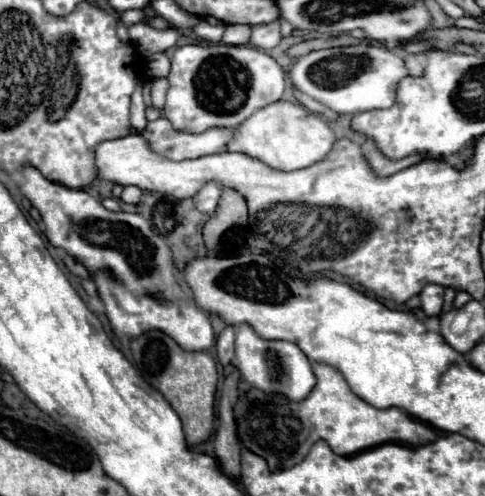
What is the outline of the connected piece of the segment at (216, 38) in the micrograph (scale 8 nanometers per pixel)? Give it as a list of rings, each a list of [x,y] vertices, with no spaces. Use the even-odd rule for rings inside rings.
[[[205,19],[199,21],[199,23],[195,25],[195,35],[197,35],[199,39],[203,39],[203,41],[211,41],[211,43],[219,43],[223,31],[225,31],[225,25],[213,27],[213,25],[209,25]]]

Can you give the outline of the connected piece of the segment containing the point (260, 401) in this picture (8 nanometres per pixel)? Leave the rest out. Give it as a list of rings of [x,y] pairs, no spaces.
[[[313,363],[313,373],[317,377],[317,385],[301,403],[285,399],[285,395],[269,395],[265,391],[249,389],[239,395],[233,407],[241,445],[255,455],[261,455],[269,463],[271,471],[289,469],[301,463],[303,457],[309,453],[311,445],[319,439],[327,441],[327,445],[337,455],[345,457],[379,447],[383,443],[421,447],[437,439],[431,425],[415,421],[407,415],[407,411],[401,411],[397,407],[377,409],[359,399],[335,367],[325,363]]]

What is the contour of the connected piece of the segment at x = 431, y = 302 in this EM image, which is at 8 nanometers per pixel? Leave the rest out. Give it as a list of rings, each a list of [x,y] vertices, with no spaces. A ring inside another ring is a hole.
[[[427,285],[419,299],[421,299],[421,309],[425,311],[427,317],[433,317],[433,315],[439,315],[441,313],[441,307],[443,307],[443,287],[441,285]]]

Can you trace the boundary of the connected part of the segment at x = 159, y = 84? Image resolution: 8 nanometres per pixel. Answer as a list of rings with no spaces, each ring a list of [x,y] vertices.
[[[153,79],[153,89],[151,89],[153,107],[157,107],[157,109],[163,109],[165,107],[167,89],[169,89],[169,81],[167,79]]]

